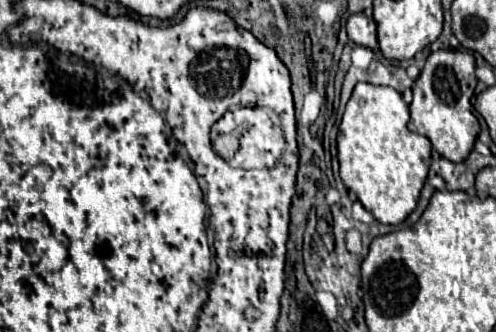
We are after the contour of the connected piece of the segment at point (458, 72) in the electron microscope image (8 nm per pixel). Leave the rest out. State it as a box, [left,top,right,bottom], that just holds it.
[409,50,479,162]

